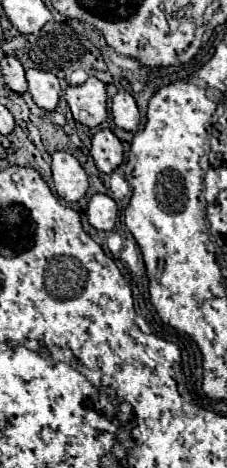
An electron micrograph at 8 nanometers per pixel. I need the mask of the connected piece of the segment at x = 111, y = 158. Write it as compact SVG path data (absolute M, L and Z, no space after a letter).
M100 130L100 132L94 134L90 154L92 154L92 158L94 158L96 168L98 168L102 174L114 172L114 170L122 164L122 160L124 160L122 144L120 144L120 140L112 134L112 130Z

